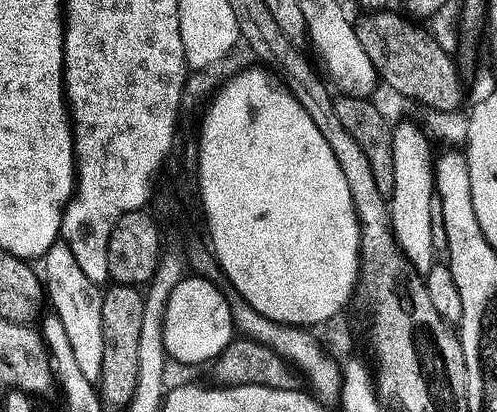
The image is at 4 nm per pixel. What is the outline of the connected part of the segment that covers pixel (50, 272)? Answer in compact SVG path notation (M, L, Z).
M58 241L43 259L45 271L45 295L49 303L55 307L54 316L61 319L65 327L65 335L69 335L69 343L73 346L73 356L77 358L77 367L81 367L85 379L98 382L102 375L104 362L105 338L102 330L102 305L104 290L85 275L85 271L77 264L73 251L64 241Z

